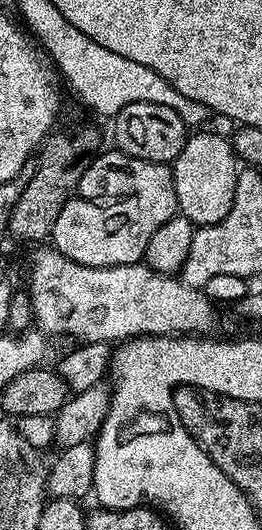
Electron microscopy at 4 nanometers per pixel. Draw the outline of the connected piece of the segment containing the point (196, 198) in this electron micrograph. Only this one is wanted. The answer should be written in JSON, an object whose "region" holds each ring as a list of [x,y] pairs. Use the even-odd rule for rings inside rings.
{"region":[[[198,130],[185,140],[179,157],[173,160],[173,180],[177,210],[197,227],[215,225],[231,213],[235,201],[235,185],[239,160],[228,138],[213,131]],[[198,134],[198,135],[197,135]]]}

